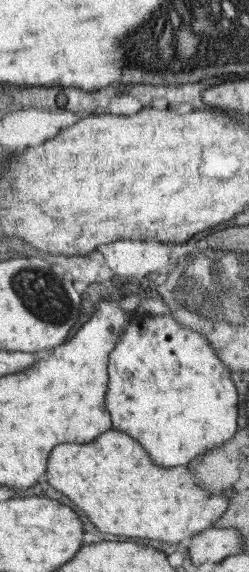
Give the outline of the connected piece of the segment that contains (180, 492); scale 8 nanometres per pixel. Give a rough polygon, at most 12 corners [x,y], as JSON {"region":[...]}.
{"region":[[126,432],[58,444],[49,485],[99,531],[165,543],[229,507]]}

